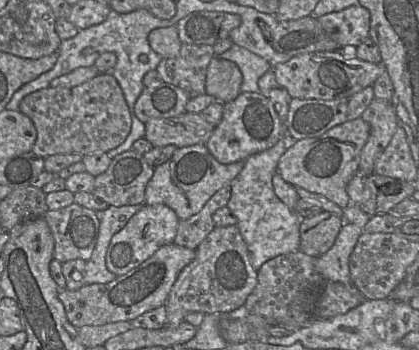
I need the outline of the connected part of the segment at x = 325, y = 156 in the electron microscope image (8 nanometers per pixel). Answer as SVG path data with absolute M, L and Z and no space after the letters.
M360 117L336 125L320 136L291 141L279 159L277 172L289 184L321 194L344 209L351 203L347 184L357 173L360 153L369 135L370 125Z

